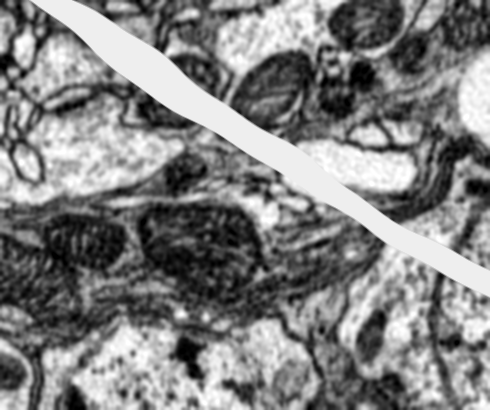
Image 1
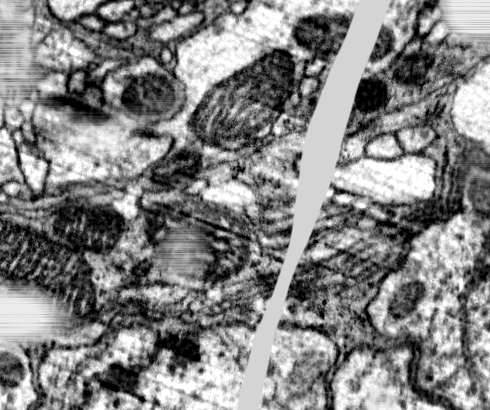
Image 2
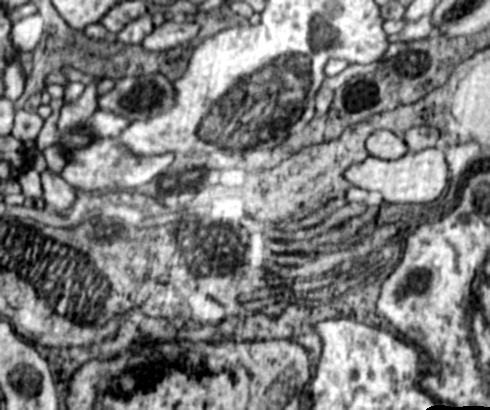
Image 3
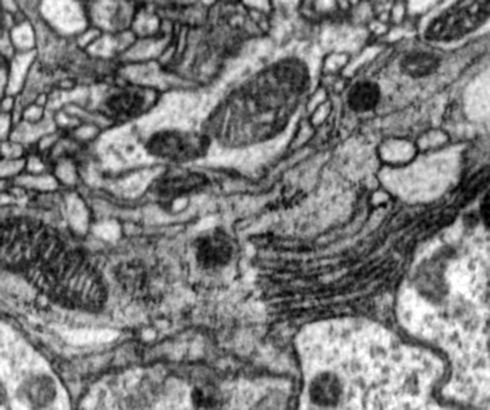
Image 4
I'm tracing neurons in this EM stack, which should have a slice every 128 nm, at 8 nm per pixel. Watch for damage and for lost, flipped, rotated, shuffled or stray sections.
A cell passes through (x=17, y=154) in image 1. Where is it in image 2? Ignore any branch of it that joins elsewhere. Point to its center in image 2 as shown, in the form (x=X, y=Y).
(x=32, y=163)

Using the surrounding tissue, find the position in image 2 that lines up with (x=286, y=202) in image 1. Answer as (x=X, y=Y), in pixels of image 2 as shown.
(x=279, y=188)

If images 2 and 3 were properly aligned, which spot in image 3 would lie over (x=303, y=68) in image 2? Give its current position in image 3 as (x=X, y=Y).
(x=319, y=73)

